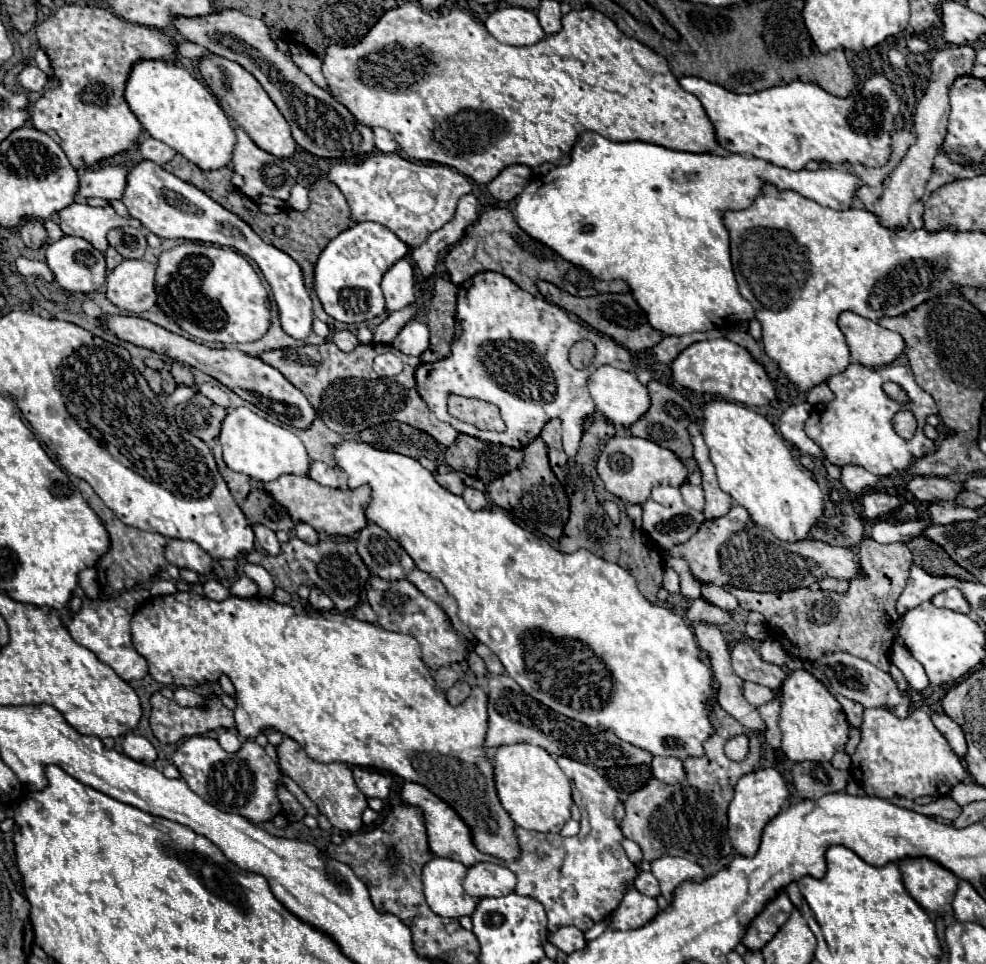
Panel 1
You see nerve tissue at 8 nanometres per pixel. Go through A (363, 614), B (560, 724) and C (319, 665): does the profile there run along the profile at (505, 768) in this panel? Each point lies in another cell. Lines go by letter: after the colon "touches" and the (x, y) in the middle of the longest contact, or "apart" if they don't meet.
A: apart
B: touches (529, 744)
C: touches (497, 795)

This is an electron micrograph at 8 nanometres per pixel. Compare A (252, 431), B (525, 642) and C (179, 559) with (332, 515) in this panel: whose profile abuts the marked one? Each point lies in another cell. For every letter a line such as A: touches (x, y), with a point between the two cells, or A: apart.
A: touches (280, 476)
B: touches (370, 496)
C: apart

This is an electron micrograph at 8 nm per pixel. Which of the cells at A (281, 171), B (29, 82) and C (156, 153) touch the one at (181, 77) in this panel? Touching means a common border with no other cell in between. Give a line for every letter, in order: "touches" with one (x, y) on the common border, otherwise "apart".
A: touches (233, 145)
B: apart
C: touches (164, 142)

